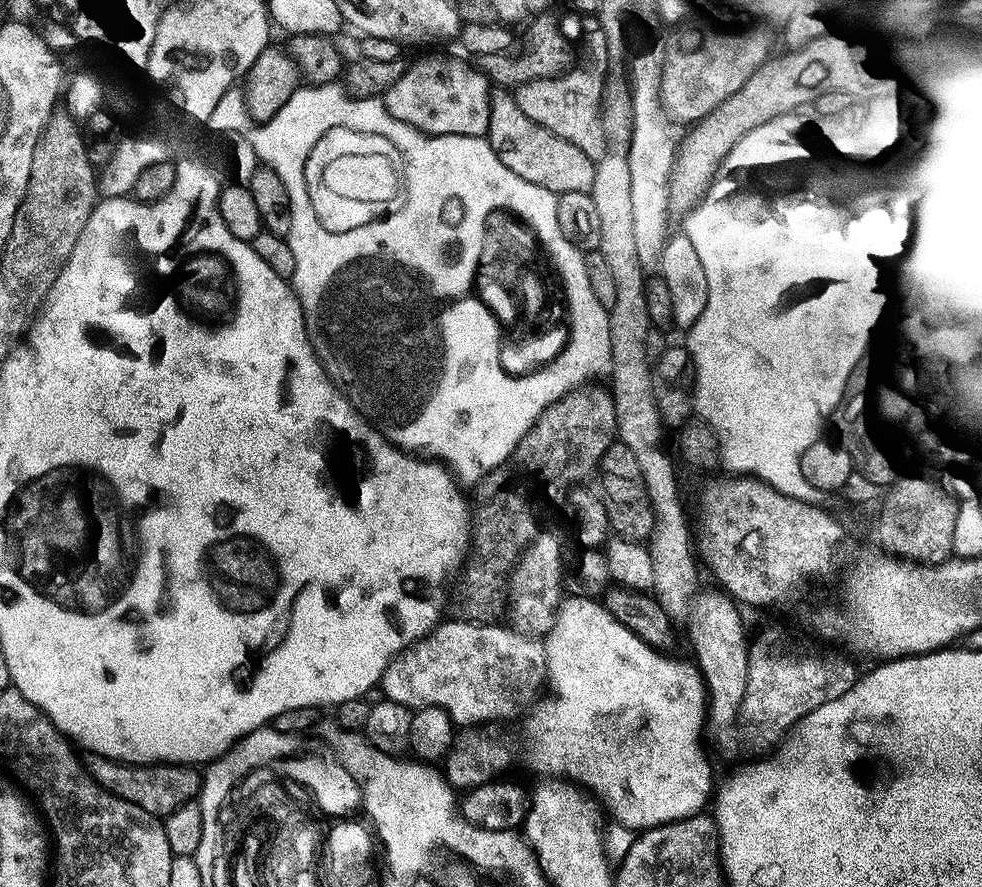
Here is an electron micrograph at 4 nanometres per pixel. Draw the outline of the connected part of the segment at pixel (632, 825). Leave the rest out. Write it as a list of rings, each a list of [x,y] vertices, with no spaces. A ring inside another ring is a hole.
[[[572,596],[561,603],[560,611],[556,613],[556,620],[552,623],[552,629],[546,633],[543,646],[544,661],[547,664],[546,684],[549,689],[552,687],[552,696],[546,697],[547,695],[545,695],[527,713],[528,721],[524,724],[524,756],[528,759],[529,766],[544,772],[540,774],[547,774],[552,778],[563,778],[579,784],[581,788],[596,797],[597,801],[606,809],[607,815],[609,812],[608,816],[613,821],[624,824],[631,830],[653,828],[659,824],[681,820],[686,816],[697,815],[703,809],[700,807],[707,800],[709,803],[714,792],[712,764],[708,761],[707,754],[704,753],[703,742],[700,741],[704,736],[704,722],[706,724],[706,717],[709,715],[709,697],[703,674],[697,665],[691,659],[688,661],[679,660],[676,656],[664,656],[668,654],[651,648],[645,640],[638,638],[638,634],[634,634],[626,626],[622,626],[622,622],[615,620],[604,609],[604,605],[599,599],[583,596]]]

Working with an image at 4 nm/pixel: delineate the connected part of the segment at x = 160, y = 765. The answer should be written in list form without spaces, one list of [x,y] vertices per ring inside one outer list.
[[[89,755],[86,760],[91,774],[108,792],[126,802],[134,802],[134,806],[142,806],[151,816],[163,818],[172,812],[179,804],[195,801],[200,795],[202,772],[199,767],[186,764],[173,764],[171,762],[157,762],[155,764],[127,765],[119,760],[109,760],[107,756]]]

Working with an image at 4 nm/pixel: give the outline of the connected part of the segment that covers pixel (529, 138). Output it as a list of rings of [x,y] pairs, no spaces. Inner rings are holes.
[[[500,90],[492,100],[492,109],[488,112],[488,132],[486,139],[489,147],[518,178],[526,178],[526,182],[534,182],[534,186],[542,186],[542,190],[553,194],[558,192],[584,192],[593,183],[594,164],[588,161],[581,145],[566,142],[566,138],[558,138],[550,130],[538,126],[528,120],[515,104],[507,91]]]

